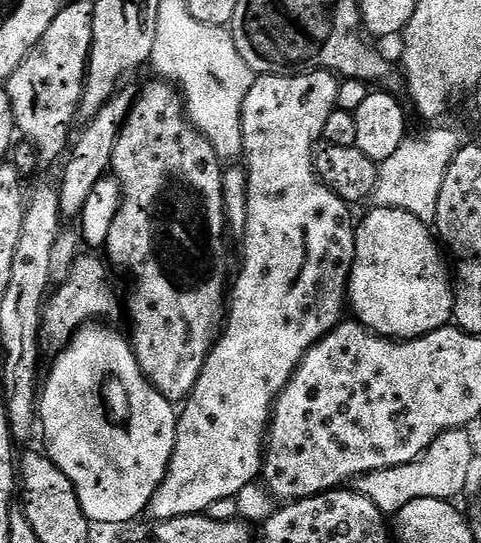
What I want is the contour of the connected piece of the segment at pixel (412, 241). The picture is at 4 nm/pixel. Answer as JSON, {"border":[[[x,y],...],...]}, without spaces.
{"border":[[[375,206],[371,210],[360,219],[354,232],[356,253],[348,288],[348,307],[351,312],[354,310],[353,318],[375,335],[397,340],[418,339],[447,326],[454,318],[454,289],[435,232],[404,209]]]}

